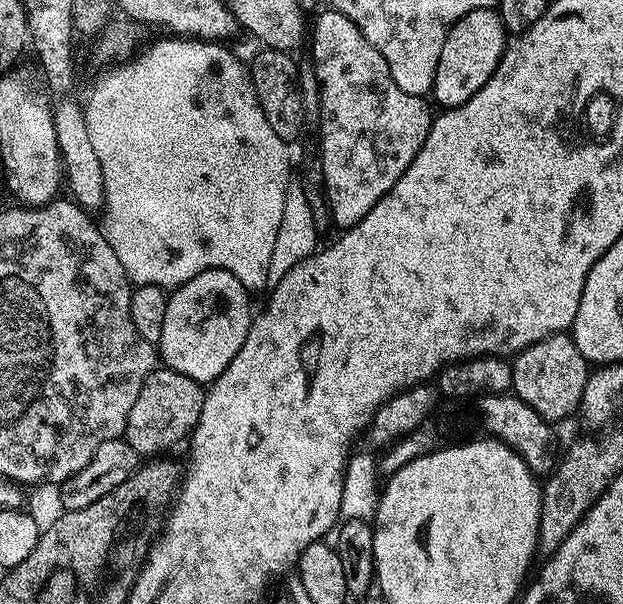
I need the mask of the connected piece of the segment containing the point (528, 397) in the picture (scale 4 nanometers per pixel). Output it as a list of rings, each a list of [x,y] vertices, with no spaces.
[[[567,332],[555,333],[520,350],[515,354],[511,367],[511,392],[530,403],[530,407],[534,407],[534,411],[538,411],[545,421],[557,423],[579,410],[582,391],[588,382],[590,363],[580,354]]]

